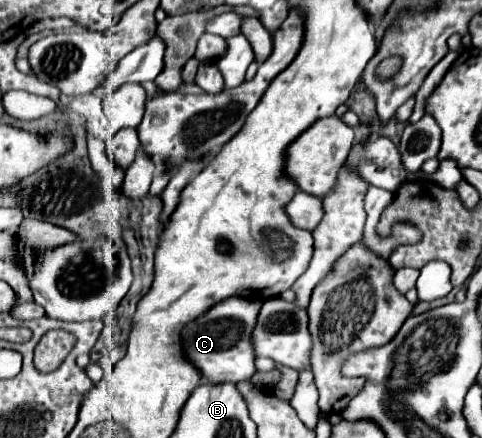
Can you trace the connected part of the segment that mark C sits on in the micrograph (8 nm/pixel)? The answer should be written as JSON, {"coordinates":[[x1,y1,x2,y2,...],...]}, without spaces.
{"coordinates":[[231,297,223,303,215,303,215,307,209,307,203,317,191,321,181,331,179,343,183,355,197,371,201,371,201,377,205,377,209,383,237,383,255,375,251,329,255,327,259,307,261,301,253,301,247,297]]}

